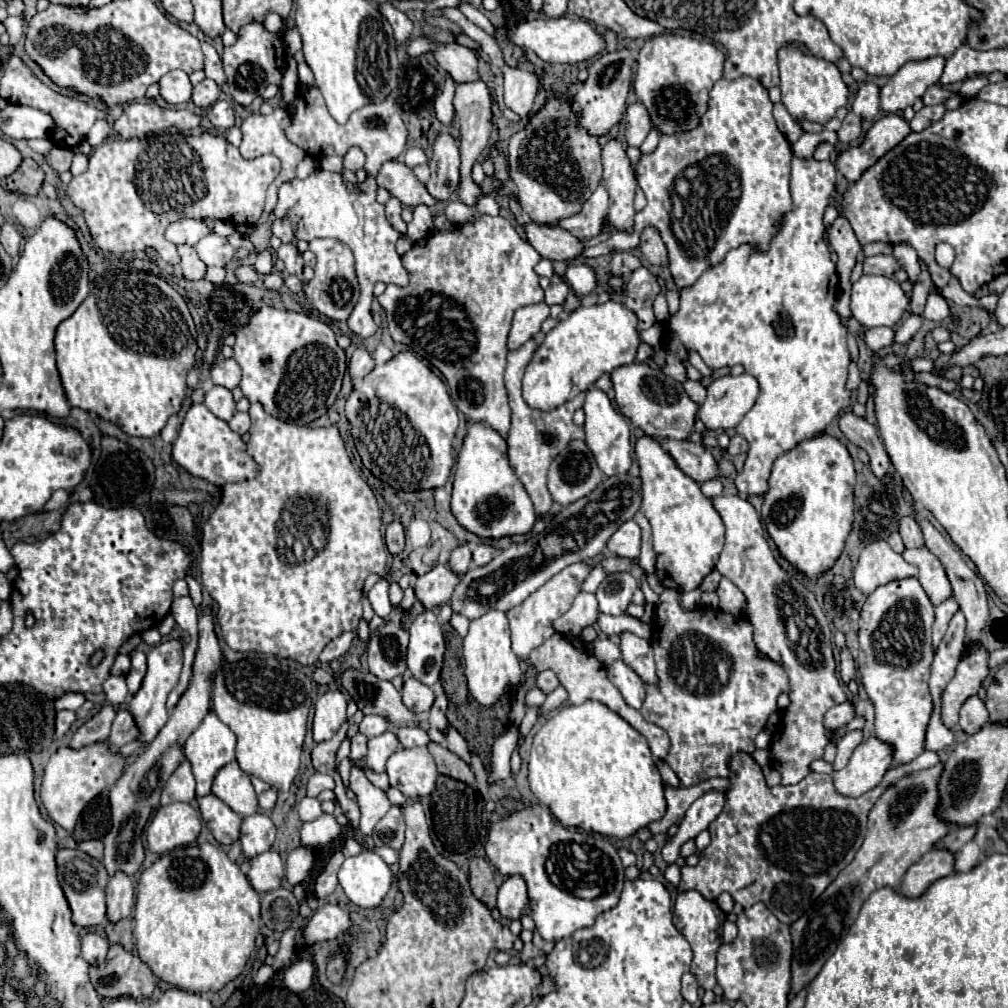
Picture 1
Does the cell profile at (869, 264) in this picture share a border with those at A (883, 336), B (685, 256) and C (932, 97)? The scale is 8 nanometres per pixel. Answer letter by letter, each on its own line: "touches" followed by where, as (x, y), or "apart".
A: apart
B: apart
C: apart

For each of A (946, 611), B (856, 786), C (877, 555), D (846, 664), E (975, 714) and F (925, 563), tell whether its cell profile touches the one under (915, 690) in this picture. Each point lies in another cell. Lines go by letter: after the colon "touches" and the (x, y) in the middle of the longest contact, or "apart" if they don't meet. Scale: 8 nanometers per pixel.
A: touches (931, 630)
B: touches (889, 747)
C: touches (892, 581)
D: touches (855, 661)
E: apart
F: touches (925, 592)

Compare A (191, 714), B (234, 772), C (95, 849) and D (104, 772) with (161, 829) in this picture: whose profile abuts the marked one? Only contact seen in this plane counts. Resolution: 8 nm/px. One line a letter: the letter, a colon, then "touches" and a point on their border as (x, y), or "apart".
A: touches (150, 816)
B: apart
C: apart
D: apart

